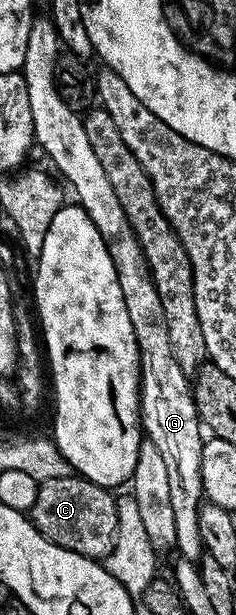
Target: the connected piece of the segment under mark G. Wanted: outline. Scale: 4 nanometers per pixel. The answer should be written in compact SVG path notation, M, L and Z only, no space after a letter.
M36 17L29 28L29 48L25 48L25 60L21 71L29 92L29 112L33 112L35 142L43 145L43 150L51 157L52 164L63 173L64 180L75 189L75 194L79 197L76 198L78 205L82 206L89 220L93 220L97 232L101 232L101 240L105 240L105 248L109 248L109 260L113 260L113 268L117 268L117 284L121 284L121 296L125 296L125 308L129 308L129 324L133 324L133 336L137 340L139 349L141 426L149 441L161 452L169 475L169 497L173 507L173 521L177 524L174 549L180 550L183 553L180 555L184 559L199 560L205 554L198 527L198 510L205 498L201 480L201 456L205 434L201 429L199 413L195 407L195 397L191 395L192 383L189 381L189 376L177 364L177 360L173 360L165 308L161 308L161 296L157 296L155 281L151 279L151 271L147 269L147 261L143 258L137 236L121 208L121 200L117 200L117 192L113 192L113 184L109 184L109 176L105 176L105 168L101 168L97 155L93 153L93 147L89 145L89 136L85 136L82 117L71 110L69 104L65 104L65 100L61 100L59 86L55 83L55 65L60 53L59 33L55 31L55 25L50 17Z

